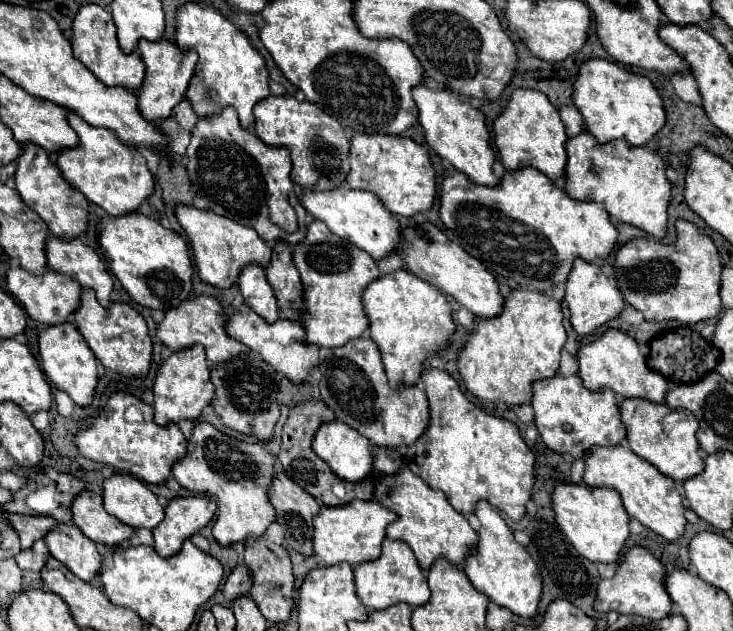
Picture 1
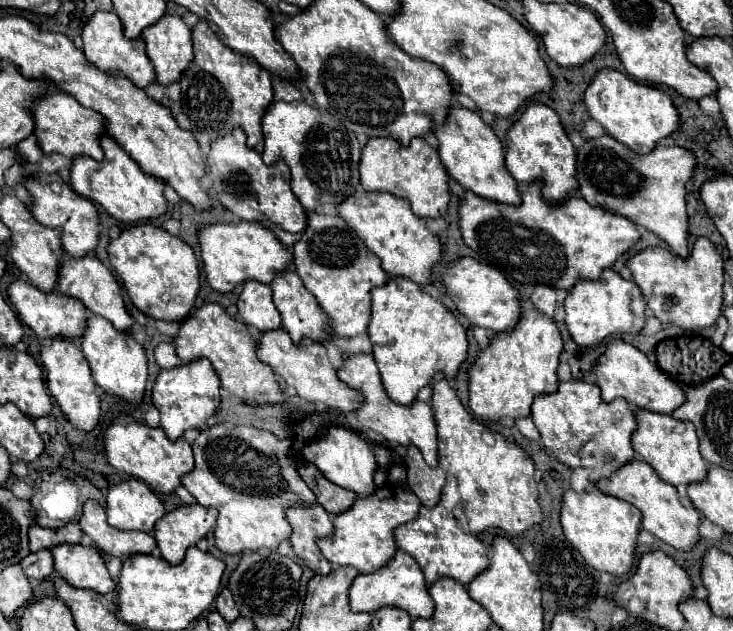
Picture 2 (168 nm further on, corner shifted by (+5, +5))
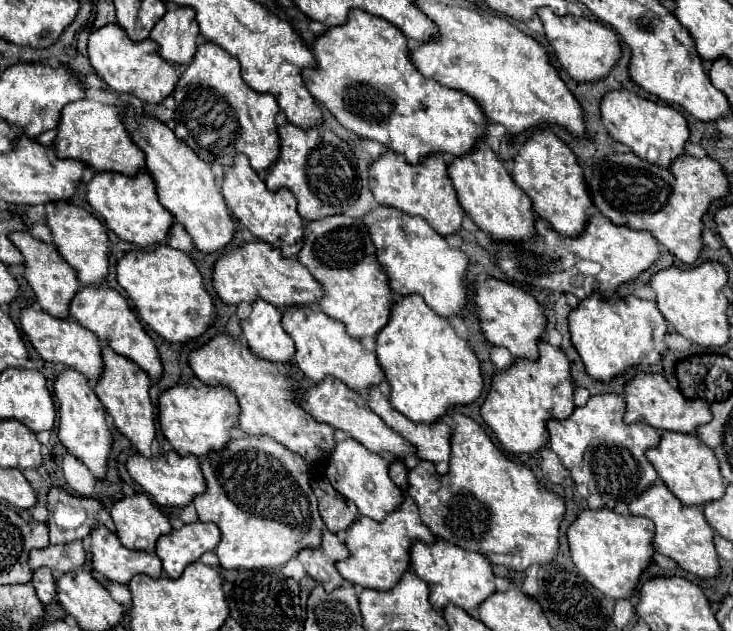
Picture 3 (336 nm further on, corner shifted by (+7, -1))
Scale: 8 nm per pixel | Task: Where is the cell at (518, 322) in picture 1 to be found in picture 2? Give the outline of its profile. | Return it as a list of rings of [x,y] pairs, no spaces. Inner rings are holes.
[[[524,310],[518,326],[508,334],[496,334],[492,344],[478,354],[478,360],[470,368],[470,410],[482,420],[500,420],[500,418],[526,418],[530,416],[530,406],[534,396],[548,394],[558,390],[558,358],[562,352],[562,338],[558,326],[544,314]]]

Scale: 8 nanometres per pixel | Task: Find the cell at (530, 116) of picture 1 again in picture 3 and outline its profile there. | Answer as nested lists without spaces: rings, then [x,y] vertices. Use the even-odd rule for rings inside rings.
[[[536,130],[522,146],[514,158],[512,180],[528,194],[536,214],[552,224],[558,234],[574,236],[582,232],[588,212],[590,212],[590,194],[586,192],[582,168],[568,148],[552,130]]]

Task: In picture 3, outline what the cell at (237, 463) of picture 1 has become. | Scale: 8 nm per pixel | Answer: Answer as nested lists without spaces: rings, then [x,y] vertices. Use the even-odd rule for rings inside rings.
[[[244,434],[242,438],[232,438],[220,452],[212,450],[198,460],[206,480],[206,490],[198,494],[192,504],[196,506],[198,518],[202,522],[214,522],[220,528],[222,538],[216,546],[216,554],[222,568],[280,568],[300,548],[318,548],[324,522],[318,514],[316,496],[310,488],[310,464],[302,456],[286,450],[270,436]]]

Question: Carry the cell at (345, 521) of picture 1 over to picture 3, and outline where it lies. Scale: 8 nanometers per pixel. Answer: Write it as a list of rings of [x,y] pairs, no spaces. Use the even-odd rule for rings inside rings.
[[[406,496],[402,504],[396,510],[388,512],[382,522],[376,522],[368,516],[362,516],[362,520],[358,518],[352,522],[352,526],[346,530],[344,536],[344,544],[350,556],[346,560],[336,562],[336,568],[342,574],[342,578],[350,580],[352,584],[360,584],[364,588],[376,588],[376,590],[390,590],[400,580],[400,576],[408,570],[410,564],[408,550],[412,540],[434,542],[434,536],[426,528],[426,524],[422,524],[416,502],[410,496]]]

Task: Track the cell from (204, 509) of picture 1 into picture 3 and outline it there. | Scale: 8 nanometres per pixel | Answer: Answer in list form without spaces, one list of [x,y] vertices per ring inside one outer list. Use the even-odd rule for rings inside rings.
[[[198,520],[194,524],[184,524],[180,530],[172,530],[166,536],[160,536],[156,542],[156,554],[162,558],[166,576],[178,578],[190,562],[198,560],[204,552],[214,550],[218,540],[218,526]]]

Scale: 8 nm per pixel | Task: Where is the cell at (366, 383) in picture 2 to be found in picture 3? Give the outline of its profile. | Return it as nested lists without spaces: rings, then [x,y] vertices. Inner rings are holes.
[[[370,386],[366,390],[366,396],[368,396],[368,406],[384,420],[384,424],[388,428],[392,428],[394,432],[398,432],[408,444],[412,444],[412,448],[416,450],[416,456],[420,460],[428,460],[434,464],[436,472],[438,474],[446,474],[446,468],[448,468],[448,456],[450,456],[450,424],[448,422],[432,422],[432,424],[414,424],[412,420],[408,420],[406,416],[402,416],[398,410],[392,408],[392,404],[388,402],[388,396],[380,390],[380,386]]]

